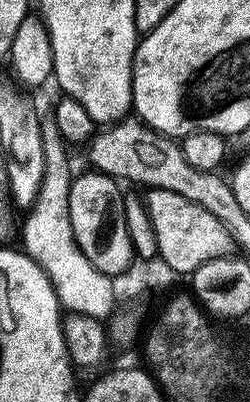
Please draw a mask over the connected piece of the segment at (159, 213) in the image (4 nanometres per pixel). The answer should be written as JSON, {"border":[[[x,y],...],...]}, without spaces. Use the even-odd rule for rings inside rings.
{"border":[[[167,185],[148,190],[146,195],[145,206],[153,225],[159,250],[158,258],[164,259],[176,276],[190,276],[192,271],[205,265],[205,261],[226,255],[232,250],[230,233],[225,225],[221,225],[221,221],[217,221],[217,217],[213,217],[213,213],[209,213],[209,209],[201,209],[201,205],[189,201],[179,191],[171,191]]]}

